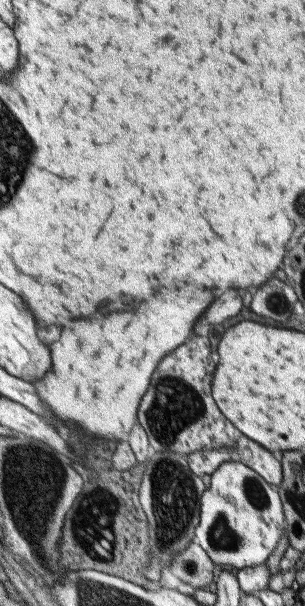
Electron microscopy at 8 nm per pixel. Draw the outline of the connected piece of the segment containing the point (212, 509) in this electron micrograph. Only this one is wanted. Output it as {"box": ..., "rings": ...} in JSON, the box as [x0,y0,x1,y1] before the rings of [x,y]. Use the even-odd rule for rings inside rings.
{"box":[193,458,286,570],"rings":[[[236,458],[223,462],[213,472],[211,486],[200,502],[200,521],[193,542],[208,553],[214,564],[239,570],[261,566],[282,540],[286,517],[278,489]]]}

